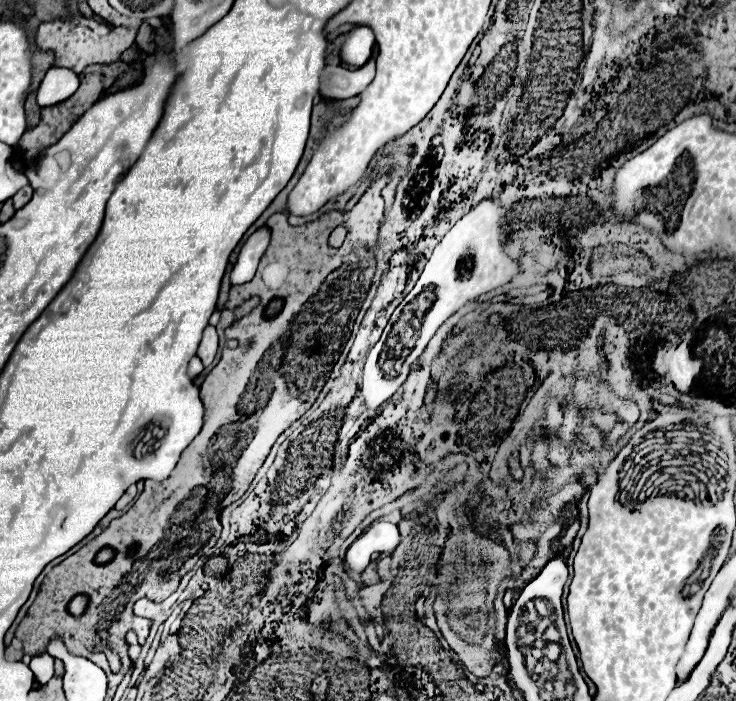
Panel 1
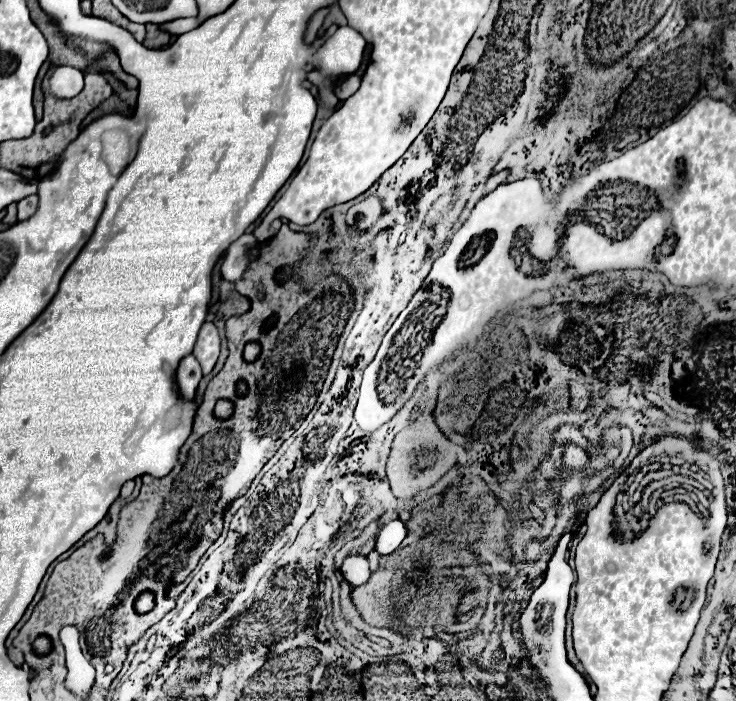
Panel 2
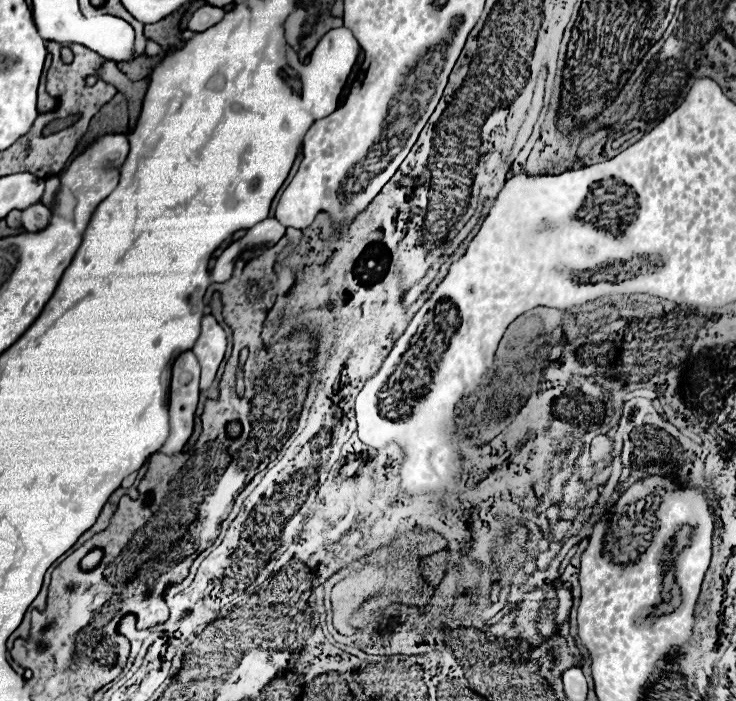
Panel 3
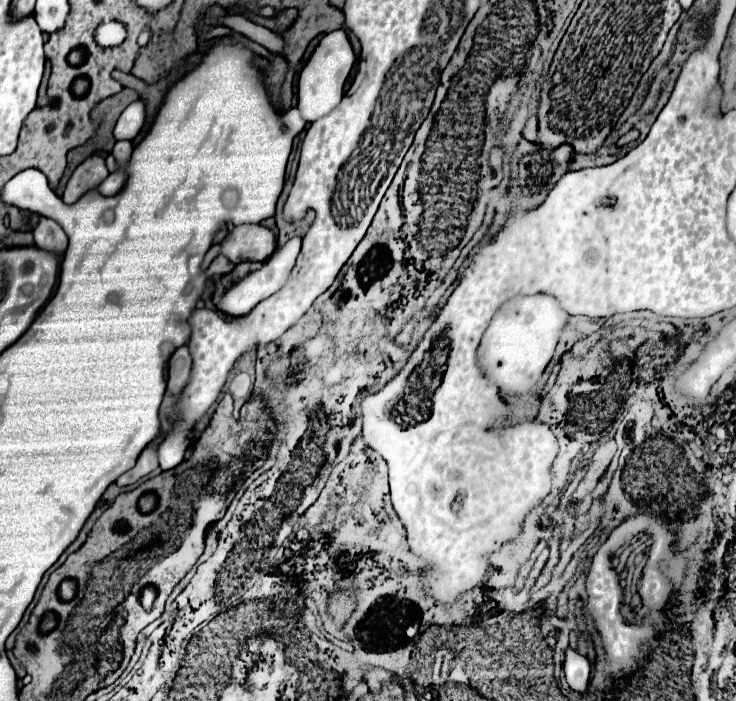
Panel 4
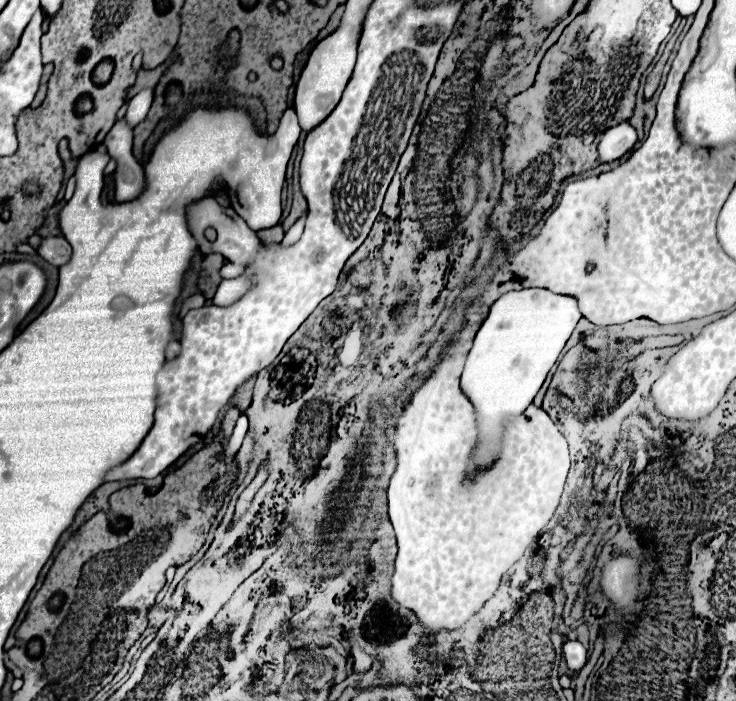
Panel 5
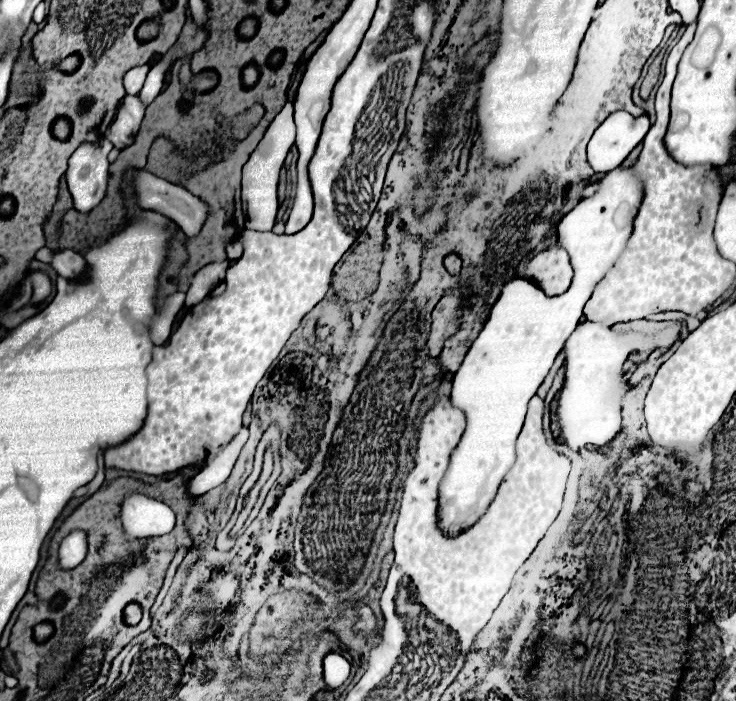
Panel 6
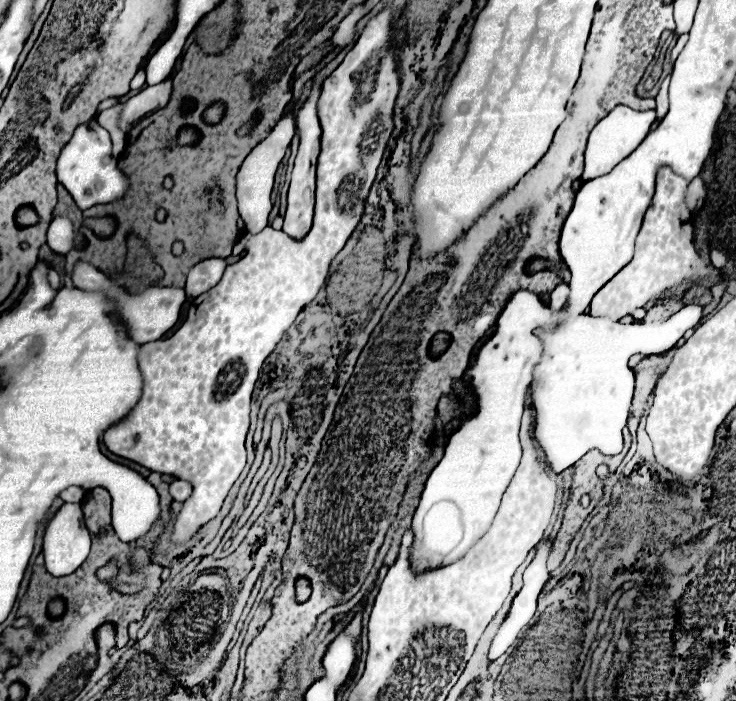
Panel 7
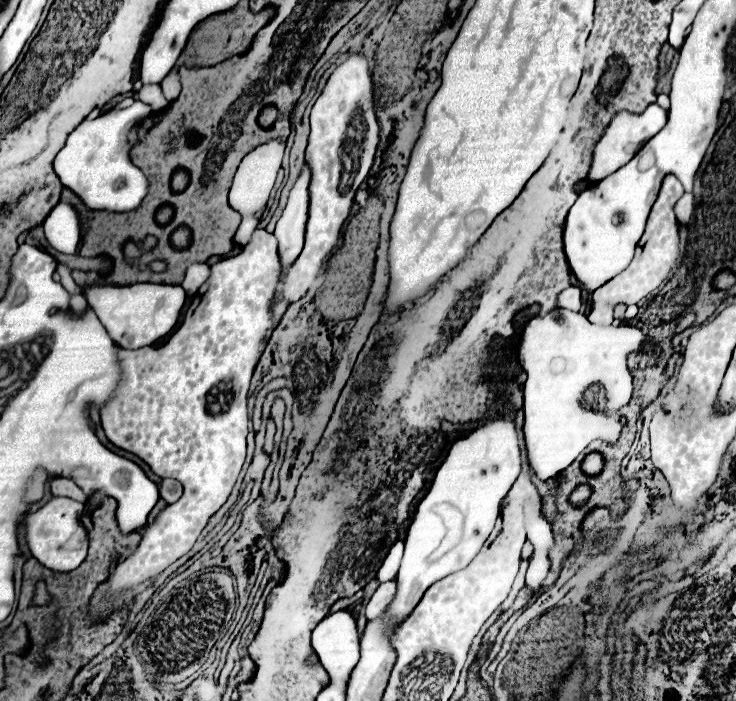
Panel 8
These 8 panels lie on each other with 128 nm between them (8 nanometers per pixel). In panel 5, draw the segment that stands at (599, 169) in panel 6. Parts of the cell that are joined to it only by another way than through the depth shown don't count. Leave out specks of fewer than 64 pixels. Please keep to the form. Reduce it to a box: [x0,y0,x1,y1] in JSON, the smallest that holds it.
[598,120,638,164]

